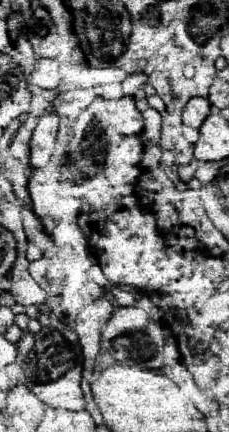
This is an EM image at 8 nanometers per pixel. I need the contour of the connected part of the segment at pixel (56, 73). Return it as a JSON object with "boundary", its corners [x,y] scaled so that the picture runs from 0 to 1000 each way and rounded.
{"boundary":[[[157,139],[131,171],[131,194],[166,208],[236,208],[262,194],[262,157],[245,139]]]}

